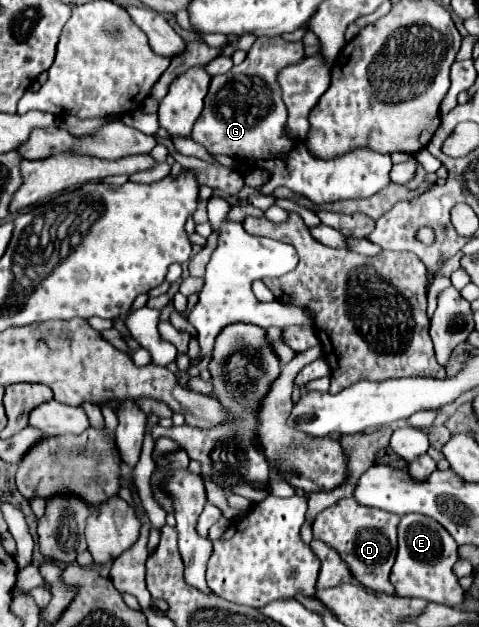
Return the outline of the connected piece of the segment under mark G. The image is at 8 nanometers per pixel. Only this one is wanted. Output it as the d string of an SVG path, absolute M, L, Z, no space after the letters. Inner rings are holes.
M256 38L242 64L212 78L204 110L192 128L190 138L202 144L210 154L226 154L238 162L248 162L254 168L270 172L270 180L258 188L260 194L288 188L306 196L314 204L324 204L348 198L368 198L382 190L390 182L390 154L386 156L368 148L356 148L324 162L312 156L302 140L294 140L286 134L288 110L284 108L282 90L276 80L284 66L304 58L304 50L296 42L292 42L290 50L282 50L282 44L282 38ZM254 76L264 82L254 82Z

